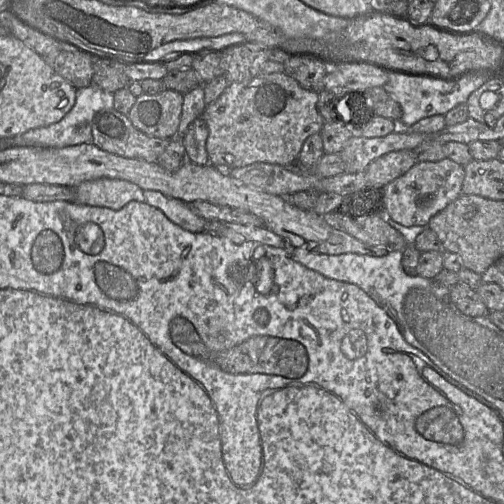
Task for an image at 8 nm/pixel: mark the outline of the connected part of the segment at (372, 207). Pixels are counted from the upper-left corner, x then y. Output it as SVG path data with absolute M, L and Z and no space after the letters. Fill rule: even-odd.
M365 187L343 197L339 212L350 217L364 217L383 210L383 188Z

